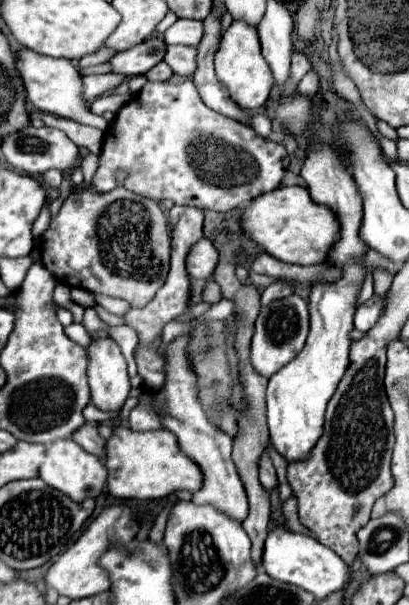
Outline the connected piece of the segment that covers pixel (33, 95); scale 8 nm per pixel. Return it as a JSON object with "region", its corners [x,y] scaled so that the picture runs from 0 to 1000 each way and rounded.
{"region":[[[51,84],[42,91],[42,111],[61,131],[61,144],[66,144],[66,164],[110,187],[130,187],[139,193],[154,197],[174,197],[183,203],[198,207],[218,207],[218,210],[237,210],[247,217],[267,213],[267,200],[257,200],[257,193],[222,187],[213,167],[203,164],[203,127],[193,121],[193,114],[169,104],[169,98],[130,98],[130,94],[110,94],[110,91],[90,91],[81,84]]]}

